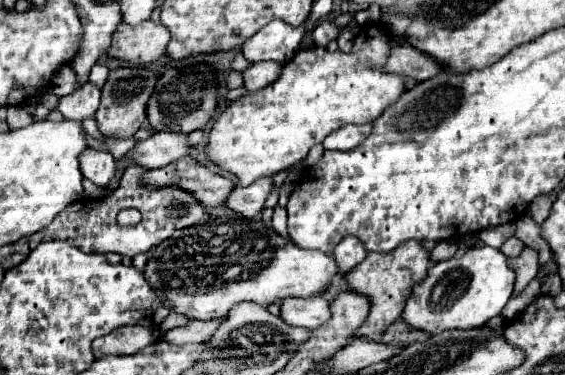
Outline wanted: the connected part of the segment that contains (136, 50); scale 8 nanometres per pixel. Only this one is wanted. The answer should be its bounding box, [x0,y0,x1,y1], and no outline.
[107,19,171,65]

